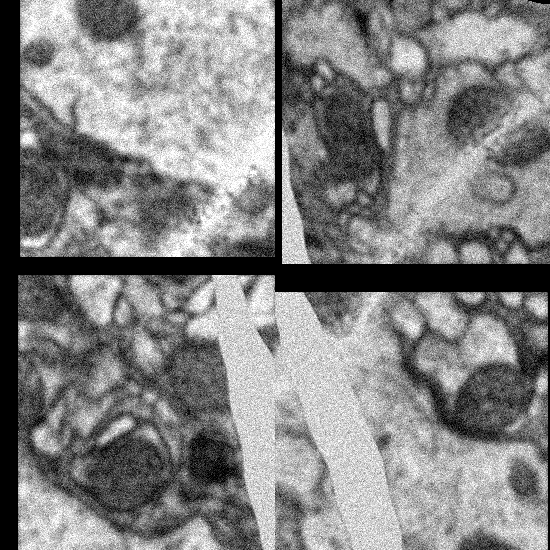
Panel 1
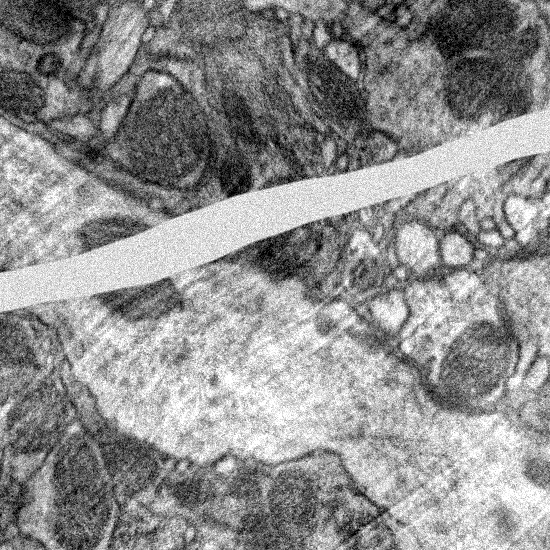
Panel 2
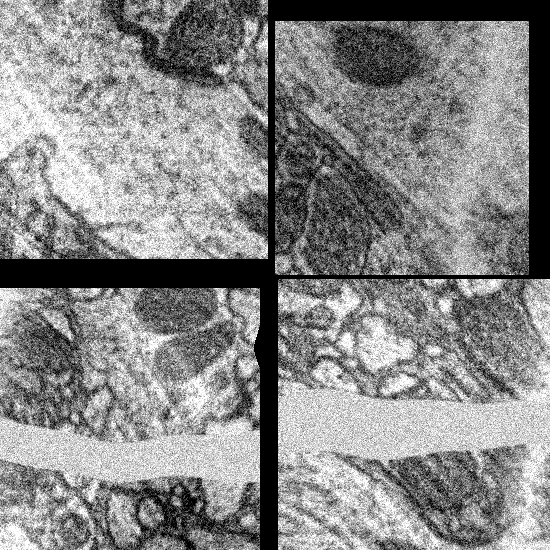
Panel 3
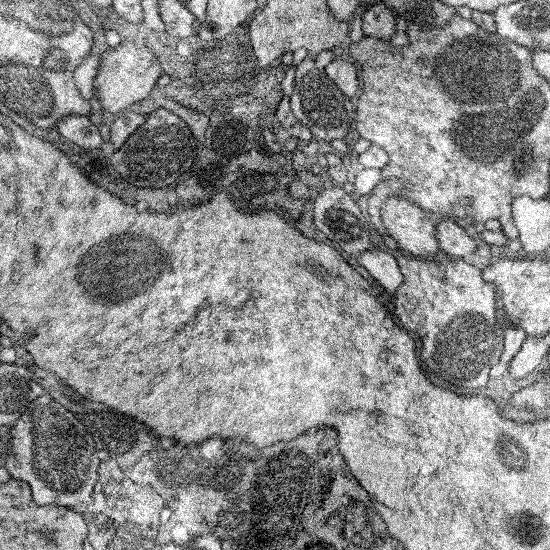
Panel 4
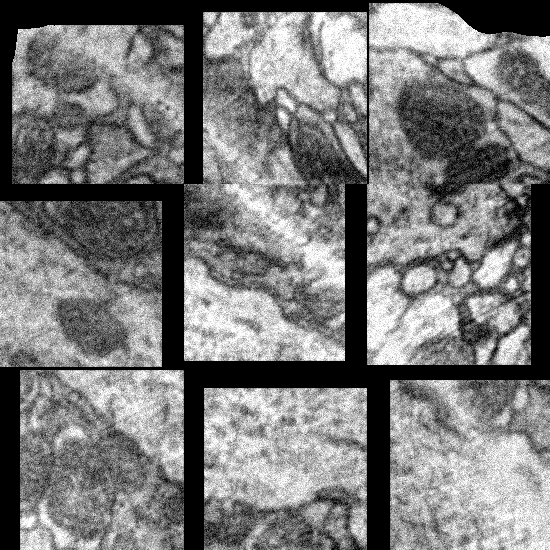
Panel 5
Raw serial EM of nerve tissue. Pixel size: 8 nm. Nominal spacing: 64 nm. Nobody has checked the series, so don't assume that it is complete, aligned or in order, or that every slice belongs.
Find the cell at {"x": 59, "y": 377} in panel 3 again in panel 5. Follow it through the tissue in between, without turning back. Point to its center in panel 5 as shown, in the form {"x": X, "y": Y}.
{"x": 319, "y": 153}

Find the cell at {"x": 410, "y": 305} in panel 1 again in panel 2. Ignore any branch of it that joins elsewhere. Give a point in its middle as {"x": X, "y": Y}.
{"x": 390, "y": 314}

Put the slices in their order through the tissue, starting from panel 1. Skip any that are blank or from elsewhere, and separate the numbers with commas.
1, 5, 3, 4, 2

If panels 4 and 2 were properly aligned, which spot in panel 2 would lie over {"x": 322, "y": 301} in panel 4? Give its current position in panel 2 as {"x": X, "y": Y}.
{"x": 322, "y": 352}

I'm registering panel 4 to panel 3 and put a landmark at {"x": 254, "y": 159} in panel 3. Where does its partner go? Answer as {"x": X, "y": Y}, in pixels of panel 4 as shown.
{"x": 503, "y": 464}

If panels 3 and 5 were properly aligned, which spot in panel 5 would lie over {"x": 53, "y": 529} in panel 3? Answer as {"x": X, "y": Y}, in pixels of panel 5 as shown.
{"x": 302, "y": 304}

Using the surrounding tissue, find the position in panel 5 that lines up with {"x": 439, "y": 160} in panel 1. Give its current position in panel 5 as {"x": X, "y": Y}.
{"x": 406, "y": 171}

